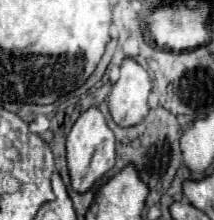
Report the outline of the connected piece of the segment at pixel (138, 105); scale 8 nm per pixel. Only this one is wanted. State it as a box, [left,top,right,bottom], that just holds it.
[107,58,151,126]

